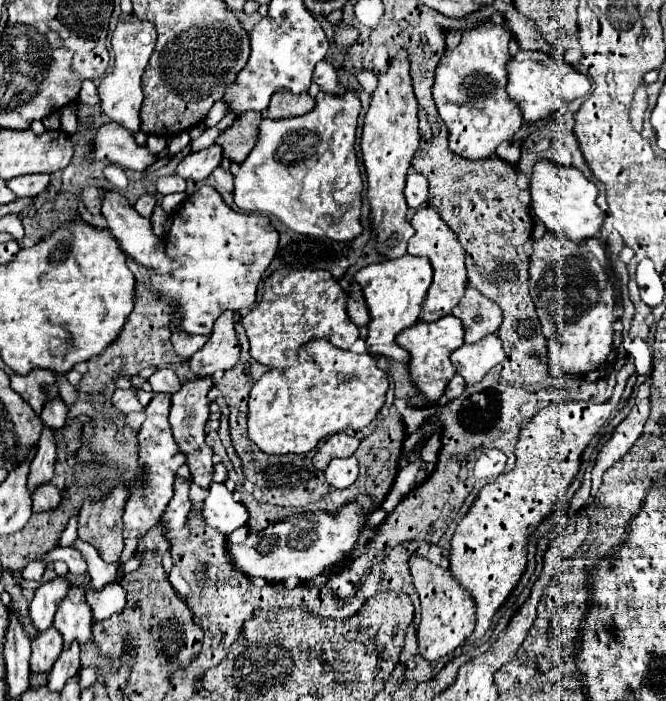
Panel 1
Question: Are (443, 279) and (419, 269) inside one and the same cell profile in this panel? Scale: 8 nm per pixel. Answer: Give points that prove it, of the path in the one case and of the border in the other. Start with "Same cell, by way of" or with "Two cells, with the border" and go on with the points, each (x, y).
Two cells, with the border (407, 254), (425, 257), (430, 261), (433, 269), (433, 281), (423, 304), (420, 320)

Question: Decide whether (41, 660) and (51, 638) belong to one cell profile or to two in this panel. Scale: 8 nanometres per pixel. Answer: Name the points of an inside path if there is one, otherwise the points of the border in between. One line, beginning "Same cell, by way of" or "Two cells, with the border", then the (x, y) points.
Same cell, by way of (43, 647)

